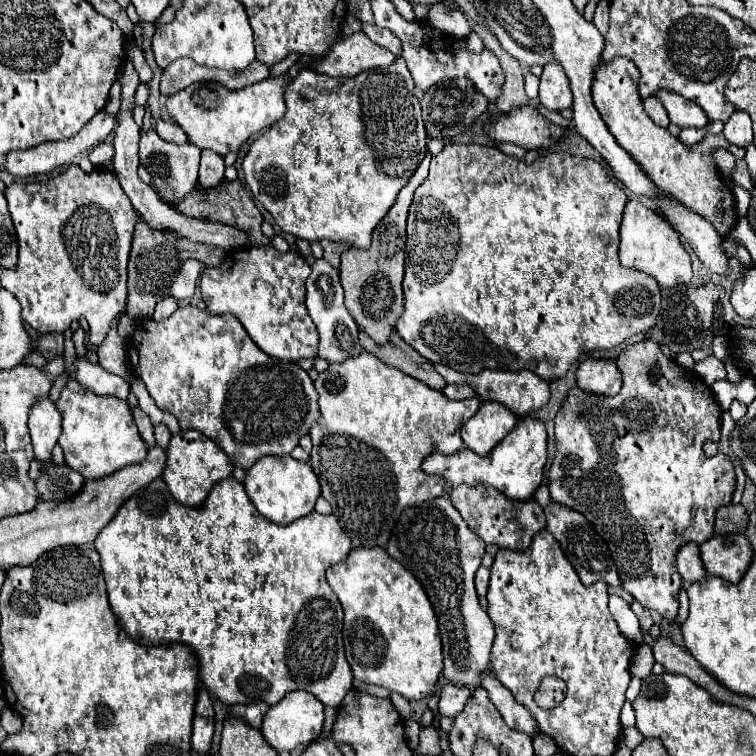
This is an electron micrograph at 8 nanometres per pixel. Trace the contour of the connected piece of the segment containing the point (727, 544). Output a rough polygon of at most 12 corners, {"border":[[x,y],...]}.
{"border":[[713,534],[699,546],[707,574],[735,584],[751,564],[743,534]]}

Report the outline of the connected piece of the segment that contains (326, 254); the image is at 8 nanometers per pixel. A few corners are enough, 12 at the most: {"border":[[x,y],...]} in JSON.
{"border":[[321,240],[323,258],[339,270],[339,254],[347,248],[343,242]]}

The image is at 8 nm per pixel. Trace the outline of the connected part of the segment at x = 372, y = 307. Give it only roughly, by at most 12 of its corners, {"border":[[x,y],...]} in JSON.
{"border":[[423,158],[375,226],[341,254],[345,306],[379,344],[403,312],[407,210]]}

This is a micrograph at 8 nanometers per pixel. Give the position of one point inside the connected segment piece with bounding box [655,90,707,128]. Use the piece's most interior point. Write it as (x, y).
(684, 114)

